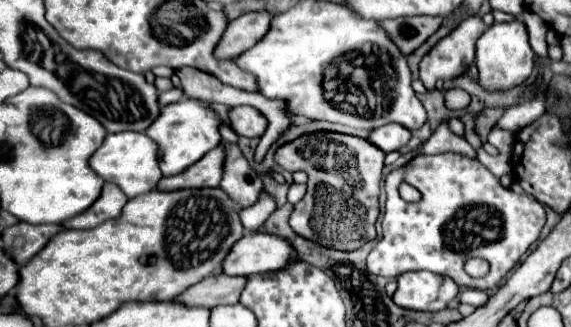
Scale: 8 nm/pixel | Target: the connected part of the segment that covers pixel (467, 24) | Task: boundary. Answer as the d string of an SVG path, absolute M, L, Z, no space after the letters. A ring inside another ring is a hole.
M466 17L424 55L420 61L420 79L428 91L434 91L438 79L452 79L468 69L474 61L474 43L484 29L480 17Z

